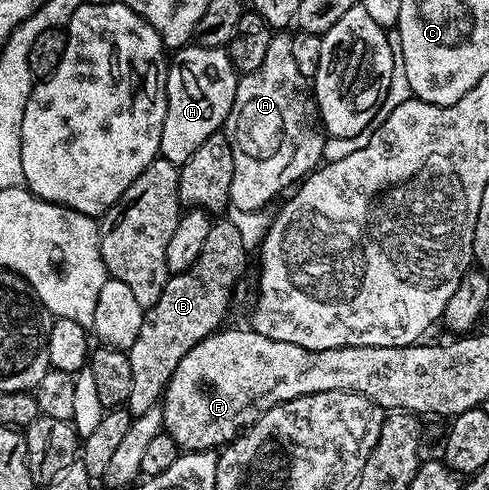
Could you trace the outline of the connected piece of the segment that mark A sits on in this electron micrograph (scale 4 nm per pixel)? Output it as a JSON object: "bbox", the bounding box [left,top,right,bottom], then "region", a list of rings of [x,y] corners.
{"bbox":[222,34,326,212],"region":[[[274,34],[270,38],[270,46],[266,49],[266,58],[262,61],[262,66],[239,77],[234,106],[222,129],[234,154],[234,179],[230,182],[230,204],[233,209],[236,207],[240,212],[256,212],[259,208],[266,207],[279,192],[287,193],[322,160],[320,155],[324,152],[326,133],[320,122],[320,111],[316,105],[313,85],[309,77],[303,76],[294,63],[291,41],[291,35]]]}

